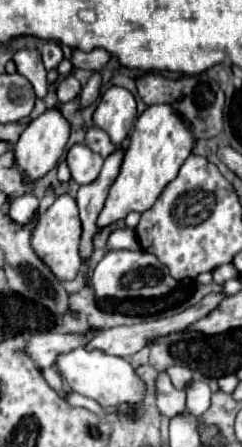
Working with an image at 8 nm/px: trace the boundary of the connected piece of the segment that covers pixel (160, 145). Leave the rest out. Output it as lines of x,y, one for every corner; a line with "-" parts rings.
166,104
148,106
134,124
134,132
130,136
124,162
116,182
112,184
106,204
96,220
98,228
106,228
118,220
124,220
130,212
144,212
154,206
162,190
168,182
172,182
178,174
180,164
190,156
194,146
194,136
188,124

